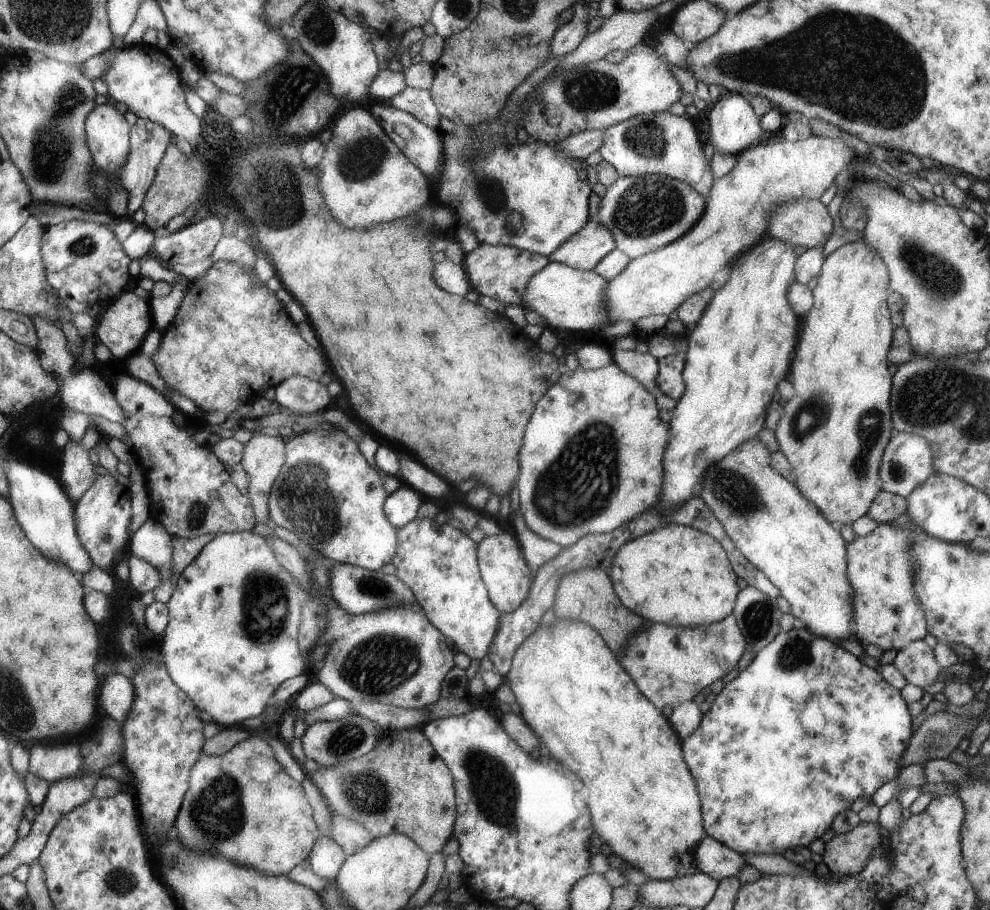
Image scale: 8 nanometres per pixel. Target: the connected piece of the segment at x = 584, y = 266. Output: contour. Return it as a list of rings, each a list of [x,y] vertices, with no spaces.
[[[589,221],[580,232],[562,244],[556,252],[548,256],[549,262],[566,264],[570,268],[593,271],[615,246],[614,236],[604,224]]]

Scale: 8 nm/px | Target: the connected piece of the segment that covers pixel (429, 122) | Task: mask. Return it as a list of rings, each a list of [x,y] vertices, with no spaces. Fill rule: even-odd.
[[[404,88],[389,104],[398,111],[409,113],[425,126],[440,131],[441,115],[428,89]]]

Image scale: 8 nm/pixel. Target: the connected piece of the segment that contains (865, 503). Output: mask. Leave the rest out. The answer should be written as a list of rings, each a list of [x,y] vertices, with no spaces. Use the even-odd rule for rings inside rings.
[[[856,240],[856,242],[850,242],[834,250],[826,260],[824,260],[822,270],[817,279],[817,284],[814,290],[812,290],[814,305],[810,308],[808,316],[804,320],[804,326],[800,330],[798,336],[798,343],[794,350],[794,360],[792,360],[792,370],[788,374],[788,378],[794,378],[792,380],[792,386],[794,386],[794,398],[788,400],[788,404],[784,406],[784,416],[778,424],[778,428],[775,430],[776,440],[780,444],[780,451],[784,452],[784,456],[788,458],[788,462],[792,464],[792,483],[804,499],[812,502],[813,506],[818,508],[818,511],[832,523],[835,527],[843,527],[844,525],[852,525],[856,520],[866,516],[874,502],[874,498],[882,491],[882,482],[878,475],[882,456],[885,447],[892,439],[892,432],[894,429],[891,426],[891,409],[890,398],[892,391],[892,377],[890,370],[888,370],[888,352],[892,343],[893,328],[894,326],[890,322],[890,310],[888,309],[888,296],[890,290],[888,288],[888,270],[882,262],[882,258],[878,256],[876,250],[872,250],[864,242],[864,240]]]

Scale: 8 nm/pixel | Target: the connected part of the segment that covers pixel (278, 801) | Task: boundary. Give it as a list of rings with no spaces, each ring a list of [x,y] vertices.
[[[256,735],[246,738],[244,742],[236,744],[231,750],[228,750],[228,752],[222,755],[207,756],[204,754],[204,756],[200,756],[199,763],[192,768],[190,790],[187,792],[187,795],[184,796],[182,811],[179,814],[179,820],[175,824],[174,832],[180,840],[180,844],[184,844],[184,848],[190,850],[190,852],[192,852],[194,848],[198,848],[198,852],[200,852],[200,850],[212,850],[212,852],[216,852],[216,854],[226,856],[228,860],[234,860],[234,862],[242,864],[244,868],[252,868],[255,869],[256,872],[274,876],[288,875],[292,871],[292,868],[298,866],[302,860],[310,857],[312,848],[315,848],[316,840],[318,840],[321,835],[313,818],[312,806],[308,804],[306,794],[304,794],[301,784],[296,782],[296,780],[292,780],[292,778],[282,770],[282,766],[274,760],[274,752],[272,752],[270,744]]]

